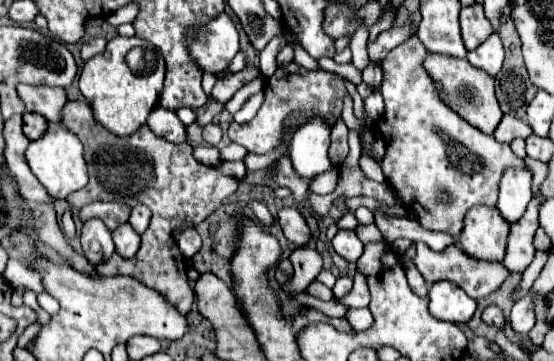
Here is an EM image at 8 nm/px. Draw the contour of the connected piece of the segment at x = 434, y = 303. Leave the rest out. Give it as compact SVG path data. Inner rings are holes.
M439 281L429 289L429 311L443 321L467 323L473 317L475 307L475 299L451 281Z

